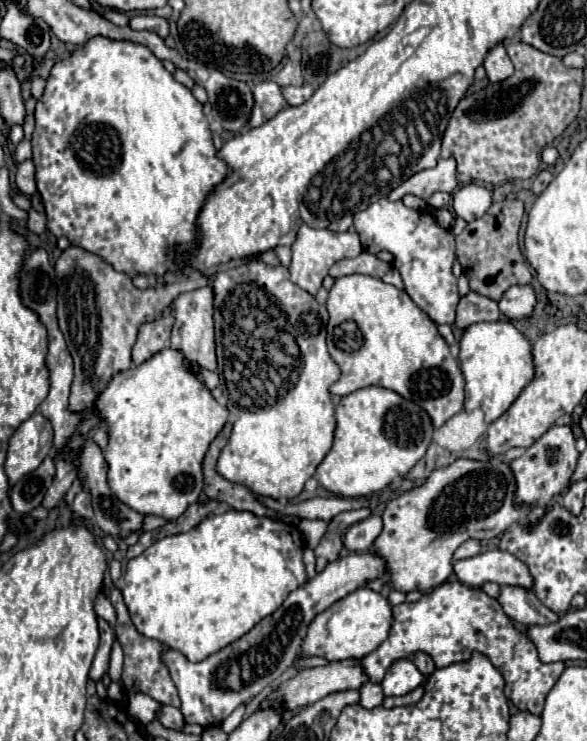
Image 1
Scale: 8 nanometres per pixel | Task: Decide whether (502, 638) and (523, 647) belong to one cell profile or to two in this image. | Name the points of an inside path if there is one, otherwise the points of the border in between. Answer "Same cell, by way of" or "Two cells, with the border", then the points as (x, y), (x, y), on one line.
Same cell, by way of (515, 636)

